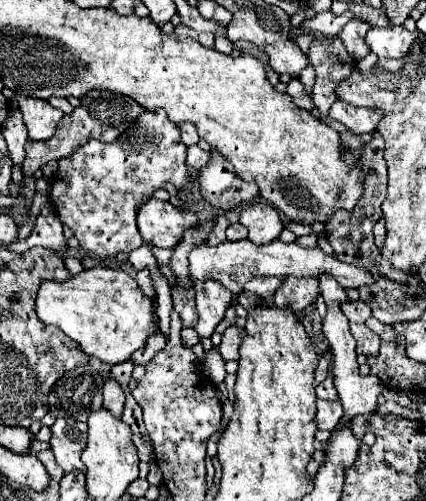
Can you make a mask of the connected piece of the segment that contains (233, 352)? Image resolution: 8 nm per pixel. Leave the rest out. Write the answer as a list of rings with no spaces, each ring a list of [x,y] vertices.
[[[233,325],[233,327],[229,327],[225,333],[223,333],[223,341],[221,341],[221,345],[217,347],[217,351],[223,355],[223,359],[225,361],[229,361],[229,359],[239,359],[239,345],[241,345],[241,329],[237,327],[237,325]]]

